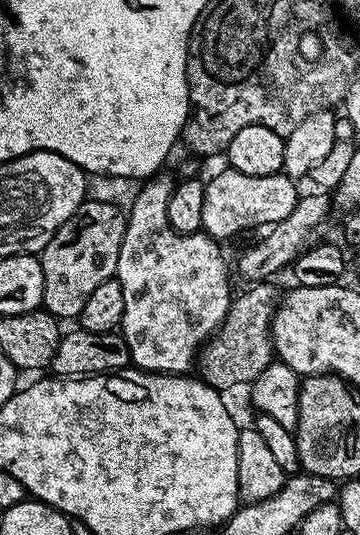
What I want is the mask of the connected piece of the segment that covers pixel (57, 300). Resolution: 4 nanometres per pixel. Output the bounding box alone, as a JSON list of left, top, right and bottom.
[40,200,126,321]

